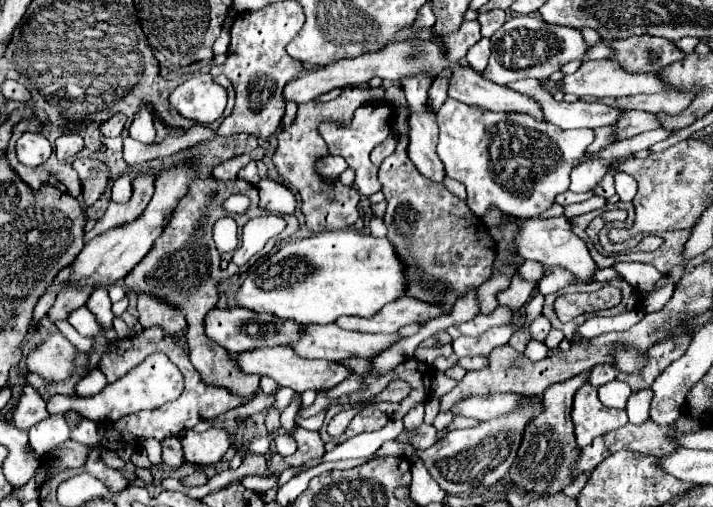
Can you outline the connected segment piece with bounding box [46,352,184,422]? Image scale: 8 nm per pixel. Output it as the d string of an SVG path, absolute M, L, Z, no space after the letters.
M154 352L154 354L146 356L146 360L142 364L138 364L138 368L132 368L120 380L108 384L96 396L70 397L57 394L46 402L46 407L50 414L78 410L78 412L82 412L82 416L88 416L94 422L96 420L114 422L120 416L141 410L153 410L162 406L164 402L170 402L174 392L180 394L180 389L176 386L184 386L182 374L178 374L178 368L174 368L174 364L168 360L168 356L164 352Z

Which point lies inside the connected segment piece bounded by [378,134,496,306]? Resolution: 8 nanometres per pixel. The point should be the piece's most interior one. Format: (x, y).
(446, 250)

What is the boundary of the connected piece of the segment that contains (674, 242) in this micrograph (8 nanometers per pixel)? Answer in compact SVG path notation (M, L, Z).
M674 230L674 232L664 232L664 244L654 250L654 252L628 252L628 254L618 254L618 260L626 262L646 262L658 268L658 272L670 272L678 260L682 260L684 244L690 238L690 230Z

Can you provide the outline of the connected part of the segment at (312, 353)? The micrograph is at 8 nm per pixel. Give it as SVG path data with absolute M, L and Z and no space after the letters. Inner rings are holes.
M308 324L302 332L300 338L296 342L290 344L290 348L302 356L302 358L318 358L318 360L330 360L330 362L338 362L344 358L352 358L352 356L378 356L382 352L386 352L396 340L400 340L398 334L394 336L382 336L382 334L360 334L360 332L348 332L338 328L336 324Z

